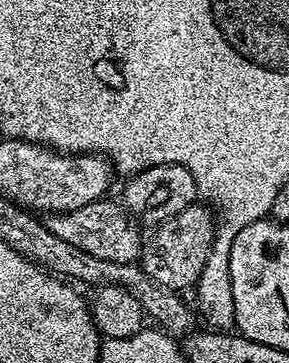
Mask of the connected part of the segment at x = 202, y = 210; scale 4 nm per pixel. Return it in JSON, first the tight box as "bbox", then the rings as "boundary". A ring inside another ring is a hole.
{"bbox":[139,202,217,293],"boundary":[[[195,202],[179,214],[156,225],[153,237],[148,237],[139,261],[140,268],[159,287],[174,293],[184,293],[184,288],[192,289],[207,266],[207,258],[213,249],[213,239],[217,233],[217,220],[212,208]]]}

